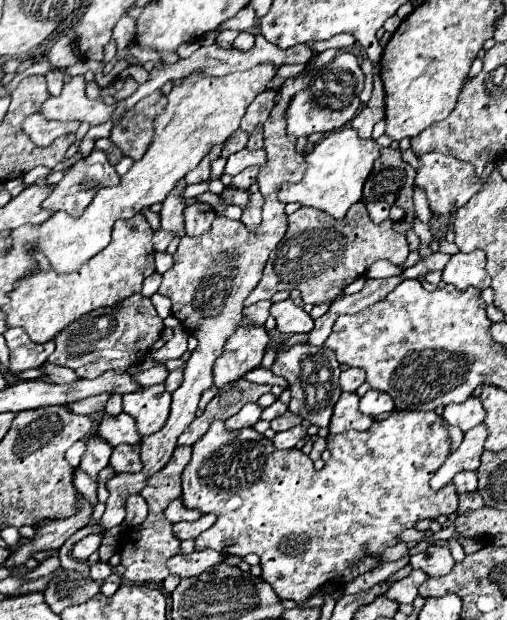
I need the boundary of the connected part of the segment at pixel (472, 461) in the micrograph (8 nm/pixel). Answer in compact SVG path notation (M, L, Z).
M483 424L471 428L465 434L461 446L435 472L435 476L431 478L431 488L441 490L445 484L449 484L453 480L455 474L467 472L467 470L477 470L479 462L481 462L481 452L483 452L485 438L487 438L487 430L485 430Z

